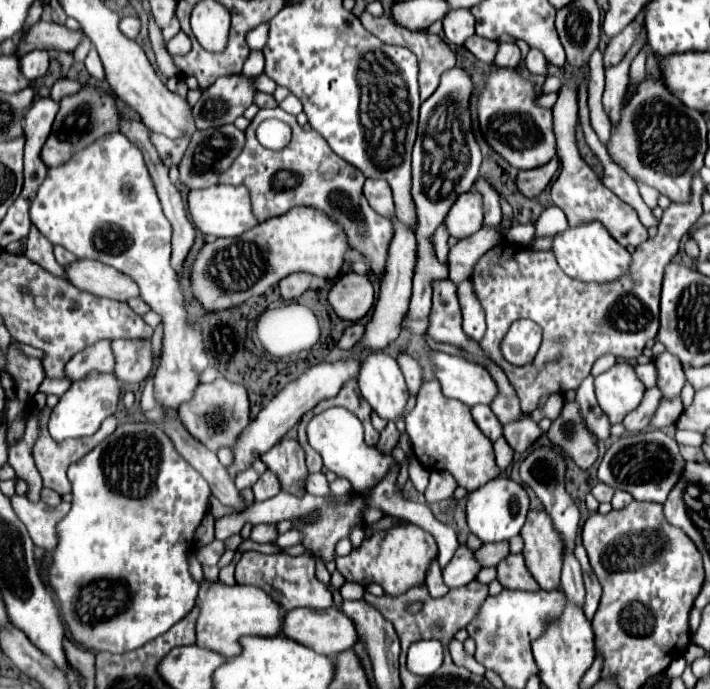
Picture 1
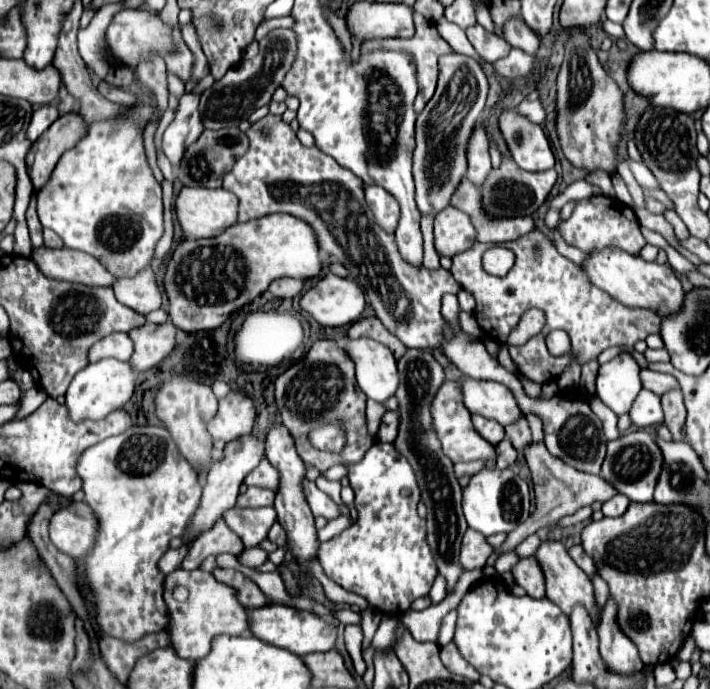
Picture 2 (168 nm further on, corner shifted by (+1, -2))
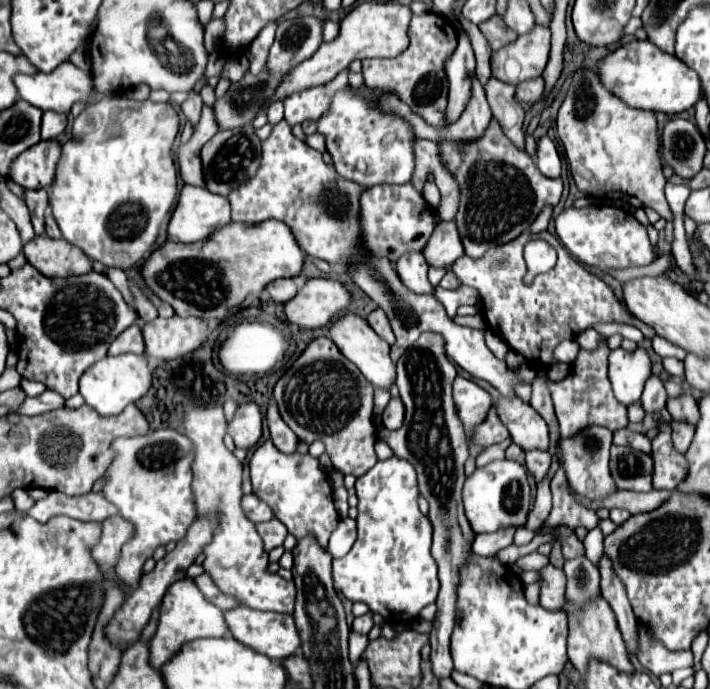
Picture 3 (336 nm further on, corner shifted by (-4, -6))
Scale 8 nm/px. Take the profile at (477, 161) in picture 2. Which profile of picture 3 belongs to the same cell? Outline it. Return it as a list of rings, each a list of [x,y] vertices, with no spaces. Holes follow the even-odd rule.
[[[476,80],[476,86],[472,86],[472,102],[468,102],[468,110],[460,116],[460,122],[456,122],[452,126],[438,126],[436,128],[436,126],[426,124],[402,100],[398,100],[398,96],[388,96],[386,100],[394,112],[406,116],[408,122],[412,122],[414,134],[418,138],[426,138],[426,140],[432,140],[436,144],[438,142],[440,144],[444,144],[444,142],[452,142],[452,144],[474,142],[474,140],[484,136],[484,132],[492,120],[492,110],[488,106],[486,92],[478,80]]]

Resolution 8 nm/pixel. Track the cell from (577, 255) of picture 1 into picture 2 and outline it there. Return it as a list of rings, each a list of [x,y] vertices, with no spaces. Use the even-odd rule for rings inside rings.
[[[595,250],[589,254],[589,260],[583,264],[583,270],[587,272],[591,284],[605,290],[611,298],[619,300],[627,308],[645,308],[653,310],[655,314],[675,314],[679,306],[683,304],[683,286],[677,278],[677,274],[671,270],[671,266],[661,266],[657,262],[647,262],[639,256],[631,256],[623,250]]]

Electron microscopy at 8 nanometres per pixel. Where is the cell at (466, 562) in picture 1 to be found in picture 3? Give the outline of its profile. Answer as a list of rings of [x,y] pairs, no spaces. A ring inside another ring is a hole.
[[[504,530],[496,534],[480,534],[476,536],[472,544],[472,552],[476,556],[494,556],[498,550],[512,544],[512,536],[514,536],[514,530]]]

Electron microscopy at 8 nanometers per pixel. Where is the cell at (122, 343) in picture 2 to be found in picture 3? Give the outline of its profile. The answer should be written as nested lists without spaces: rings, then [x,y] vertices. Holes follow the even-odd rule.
[[[130,326],[128,330],[124,330],[124,334],[120,334],[120,338],[116,338],[116,342],[112,342],[108,350],[110,356],[142,354],[142,352],[144,352],[144,340],[142,340],[138,326]]]

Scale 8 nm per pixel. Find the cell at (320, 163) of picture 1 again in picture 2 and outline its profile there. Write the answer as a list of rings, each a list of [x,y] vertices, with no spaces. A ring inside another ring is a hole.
[[[267,114],[249,128],[247,136],[251,142],[247,154],[237,160],[233,170],[223,178],[223,188],[239,198],[237,220],[249,222],[275,212],[307,220],[307,224],[315,228],[319,250],[337,258],[357,284],[365,288],[369,304],[391,334],[407,348],[441,350],[443,340],[455,336],[441,314],[441,296],[461,290],[451,272],[445,268],[429,270],[407,264],[397,250],[395,236],[387,234],[375,222],[363,198],[363,182],[317,146],[305,148],[281,116]]]

